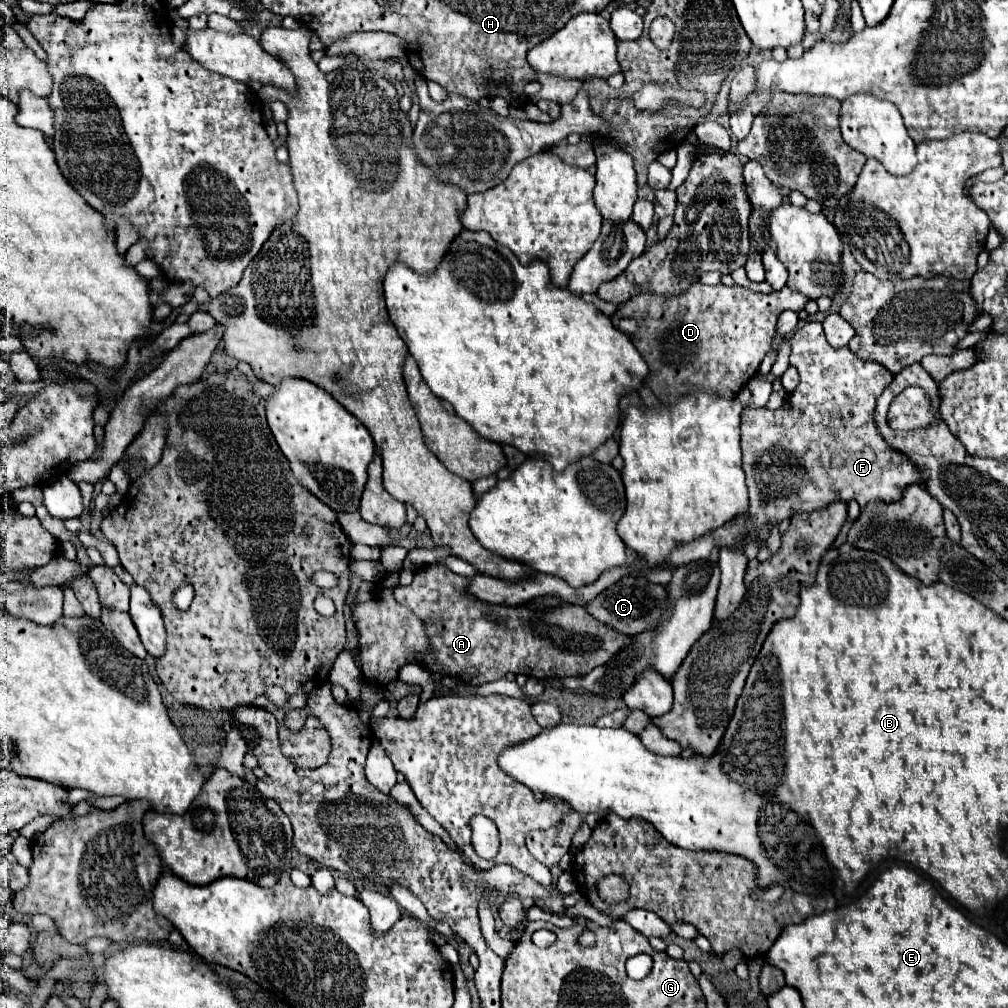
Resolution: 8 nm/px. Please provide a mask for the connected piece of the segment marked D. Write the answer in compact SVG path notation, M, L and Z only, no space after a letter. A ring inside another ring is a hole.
M696 282L676 296L638 294L620 306L618 316L638 322L638 332L630 338L650 370L644 384L658 400L674 402L678 394L690 394L696 388L710 388L722 398L734 398L758 374L758 366L776 336L778 316L784 310L804 310L808 300L806 294L788 286L780 292L760 294L736 284L706 286Z

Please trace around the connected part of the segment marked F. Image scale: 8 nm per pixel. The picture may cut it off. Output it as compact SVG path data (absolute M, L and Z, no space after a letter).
M806 322L802 328L794 332L790 338L792 354L790 364L798 368L800 384L788 396L788 400L778 410L764 408L744 408L742 410L742 452L744 452L744 472L746 486L750 494L748 520L740 520L738 526L720 526L698 540L688 544L678 544L668 562L658 564L656 568L674 570L682 564L708 558L714 546L736 546L746 538L752 530L762 530L764 522L778 524L784 518L790 518L798 512L814 512L830 506L832 502L850 502L856 500L864 510L868 504L876 502L896 502L902 498L902 492L908 484L924 484L922 472L910 458L898 450L894 450L878 432L874 422L874 408L880 394L892 382L892 374L878 362L864 362L850 352L850 348L832 348L826 338L820 322Z

